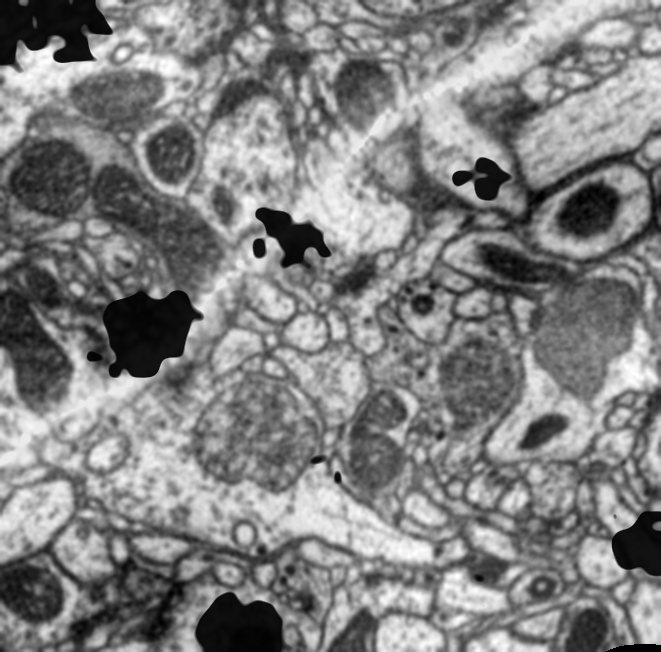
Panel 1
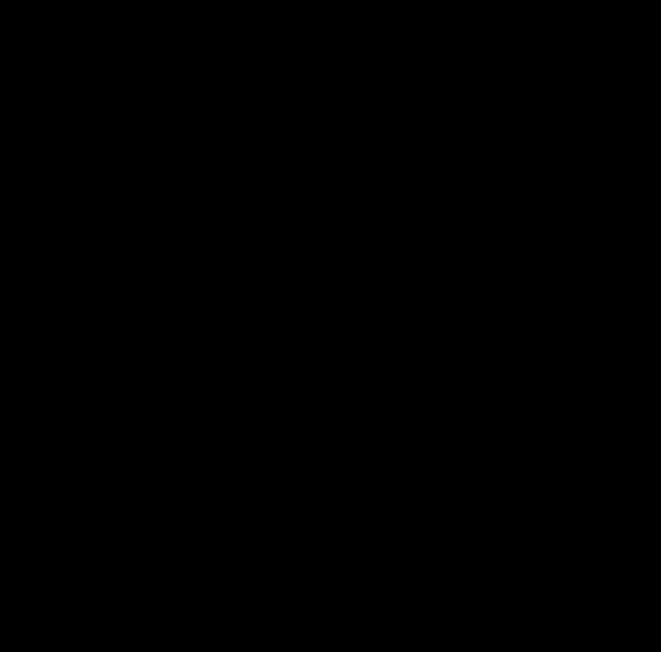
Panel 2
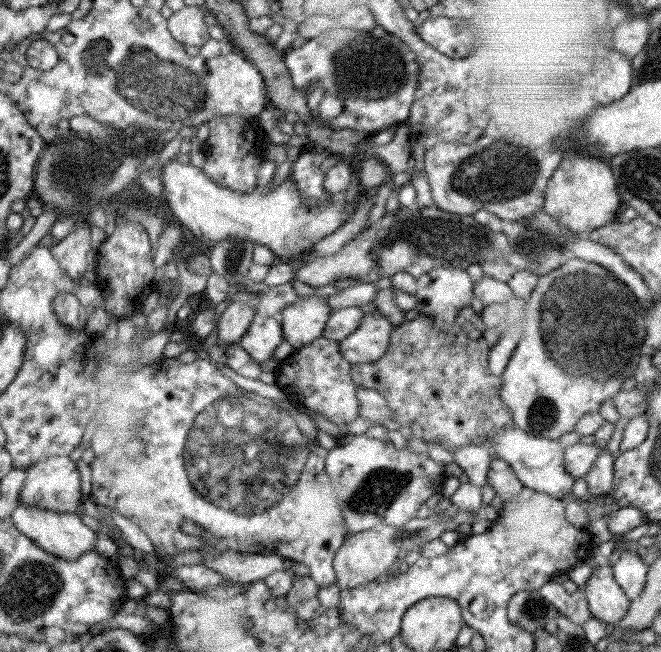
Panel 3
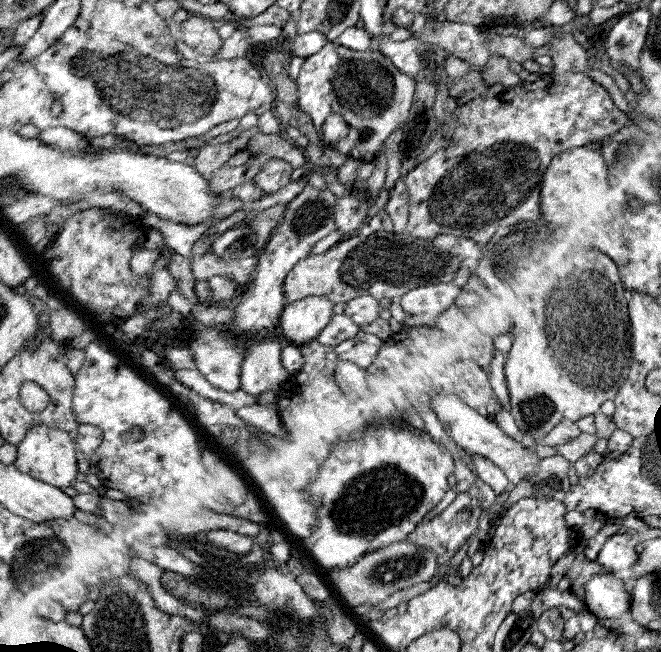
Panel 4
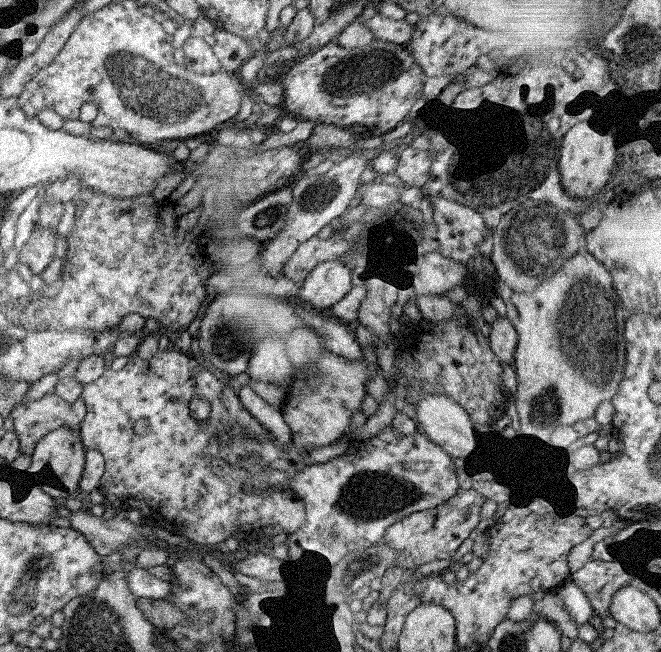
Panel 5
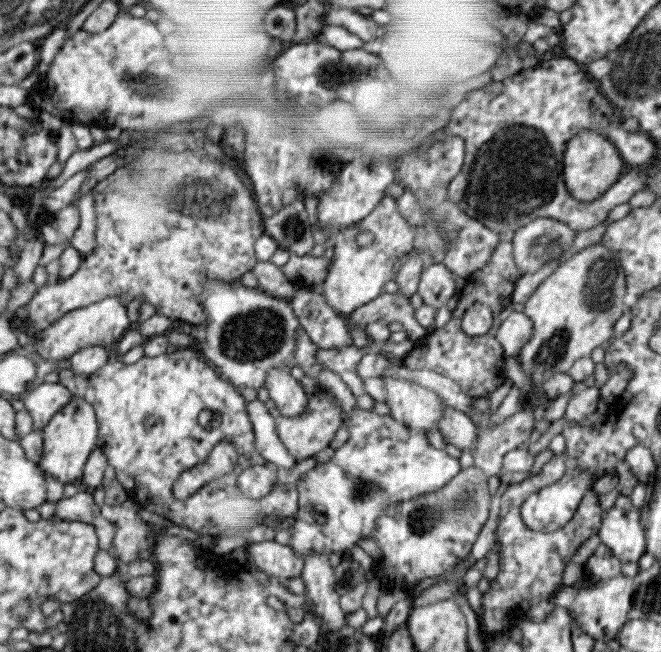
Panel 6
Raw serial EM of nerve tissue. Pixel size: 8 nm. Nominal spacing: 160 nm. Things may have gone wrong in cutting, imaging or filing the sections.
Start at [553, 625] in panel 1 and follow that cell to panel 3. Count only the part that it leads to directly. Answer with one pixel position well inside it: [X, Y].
[521, 551]

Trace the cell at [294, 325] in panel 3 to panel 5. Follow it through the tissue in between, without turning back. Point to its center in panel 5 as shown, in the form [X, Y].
[324, 287]

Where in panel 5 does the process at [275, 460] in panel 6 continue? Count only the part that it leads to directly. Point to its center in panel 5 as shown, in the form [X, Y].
[271, 416]

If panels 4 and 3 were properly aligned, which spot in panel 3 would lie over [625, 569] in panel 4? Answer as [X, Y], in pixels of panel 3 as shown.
[635, 582]

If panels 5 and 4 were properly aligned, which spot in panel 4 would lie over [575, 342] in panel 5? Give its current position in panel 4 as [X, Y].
[578, 329]

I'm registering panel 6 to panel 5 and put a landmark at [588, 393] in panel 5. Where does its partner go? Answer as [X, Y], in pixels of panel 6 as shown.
[587, 349]

